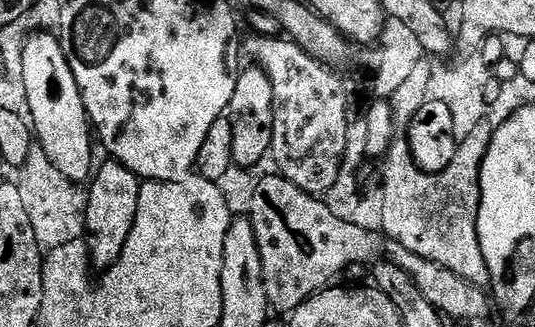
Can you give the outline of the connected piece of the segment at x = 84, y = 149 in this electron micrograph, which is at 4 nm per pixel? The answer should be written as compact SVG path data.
M33 34L28 37L22 50L22 82L25 84L26 112L35 139L42 150L46 150L46 158L50 158L65 179L87 181L94 172L94 136L90 131L88 112L80 97L80 87L55 35Z

